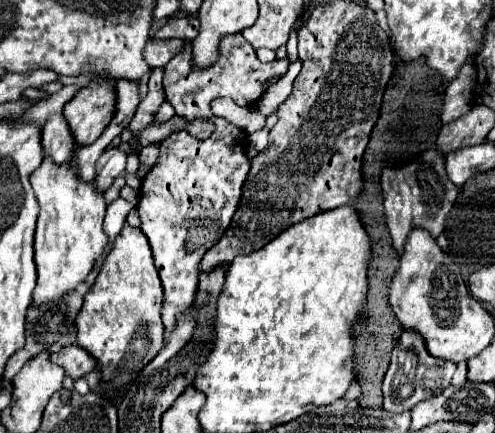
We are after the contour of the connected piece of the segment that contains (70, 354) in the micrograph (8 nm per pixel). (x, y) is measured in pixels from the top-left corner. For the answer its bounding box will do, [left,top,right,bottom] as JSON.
[50,345,94,379]

